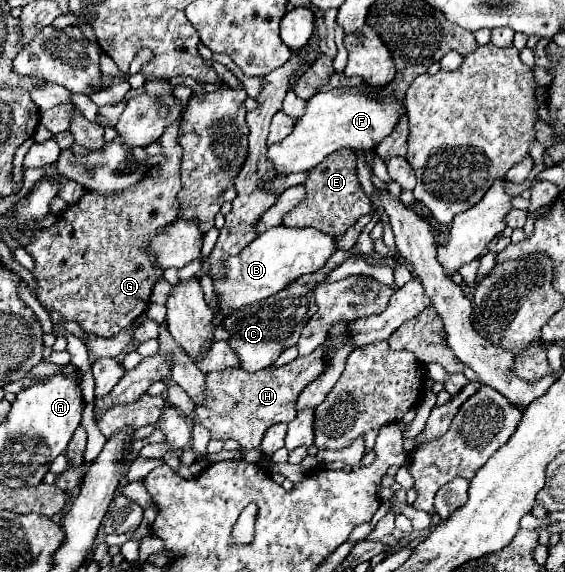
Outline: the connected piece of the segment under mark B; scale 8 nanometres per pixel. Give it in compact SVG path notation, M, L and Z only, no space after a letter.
M285 226L269 228L267 232L259 234L249 246L245 246L241 254L225 258L225 266L227 266L225 276L221 280L213 280L219 312L223 312L223 316L231 316L241 308L247 308L255 302L261 302L281 292L299 276L323 268L329 256L333 254L333 250L335 250L333 236L323 234L321 230L285 228Z

